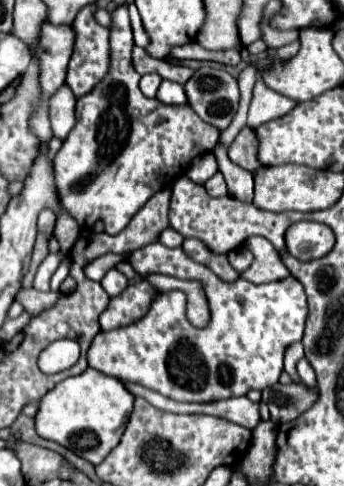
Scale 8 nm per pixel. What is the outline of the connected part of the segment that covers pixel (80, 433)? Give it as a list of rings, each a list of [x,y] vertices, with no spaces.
[[[86,369],[82,375],[64,379],[42,397],[40,411],[36,415],[36,431],[40,437],[56,441],[98,465],[106,453],[118,445],[132,407],[134,395],[124,387],[122,381],[94,369]]]

